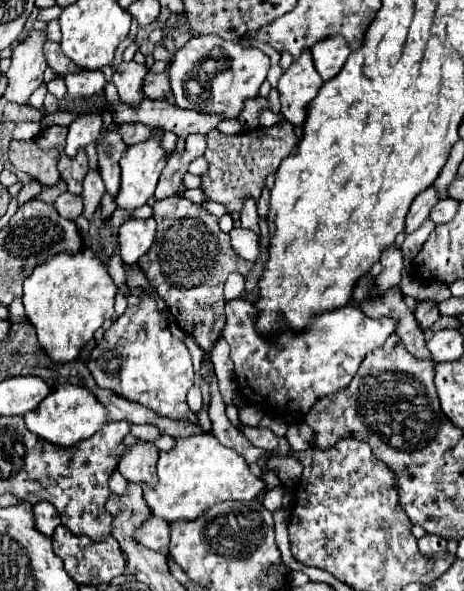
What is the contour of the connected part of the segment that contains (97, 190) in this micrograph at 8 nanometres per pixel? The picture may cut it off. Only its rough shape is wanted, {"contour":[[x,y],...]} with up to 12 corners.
{"contour":[[89,169],[83,181],[83,217],[93,219],[105,185],[99,171]]}

